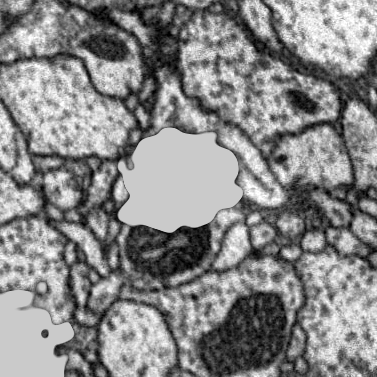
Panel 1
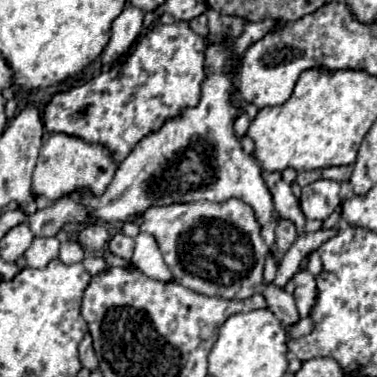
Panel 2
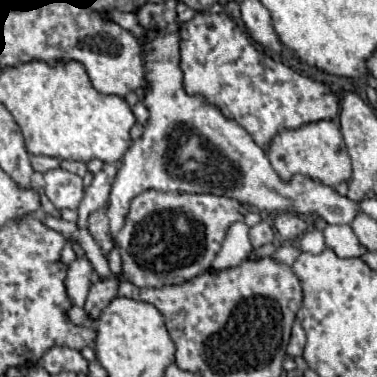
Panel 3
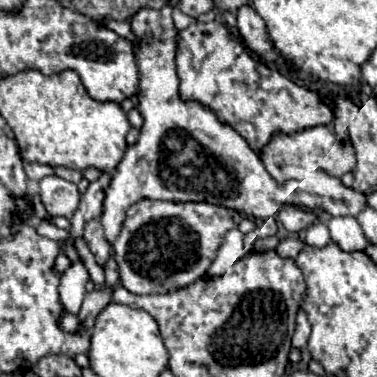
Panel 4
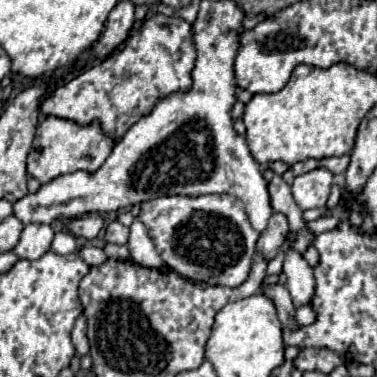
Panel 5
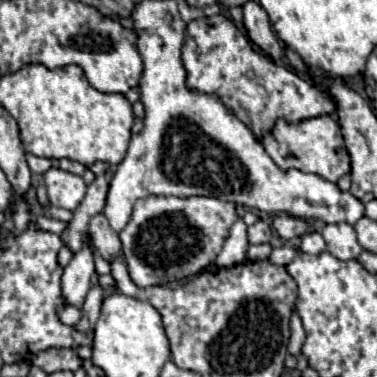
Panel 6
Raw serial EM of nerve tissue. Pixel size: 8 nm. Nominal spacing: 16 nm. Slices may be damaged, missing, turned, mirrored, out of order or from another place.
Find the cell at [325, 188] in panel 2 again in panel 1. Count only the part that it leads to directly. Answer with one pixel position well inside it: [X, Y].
[64, 189]

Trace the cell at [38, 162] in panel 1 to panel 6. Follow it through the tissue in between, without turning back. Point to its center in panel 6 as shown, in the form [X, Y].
[38, 166]

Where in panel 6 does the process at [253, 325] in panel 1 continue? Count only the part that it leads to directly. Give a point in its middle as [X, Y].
[232, 325]

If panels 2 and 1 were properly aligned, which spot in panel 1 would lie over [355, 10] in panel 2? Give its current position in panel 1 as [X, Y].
[27, 0]

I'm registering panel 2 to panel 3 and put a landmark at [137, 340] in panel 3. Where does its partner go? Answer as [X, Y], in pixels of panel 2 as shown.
[246, 351]

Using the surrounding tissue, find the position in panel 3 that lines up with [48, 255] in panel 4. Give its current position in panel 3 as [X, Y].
[53, 248]

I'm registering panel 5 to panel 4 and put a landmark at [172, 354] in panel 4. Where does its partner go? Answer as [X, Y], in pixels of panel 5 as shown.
[199, 347]

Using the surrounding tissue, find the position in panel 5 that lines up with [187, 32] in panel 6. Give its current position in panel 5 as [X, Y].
[189, 32]

